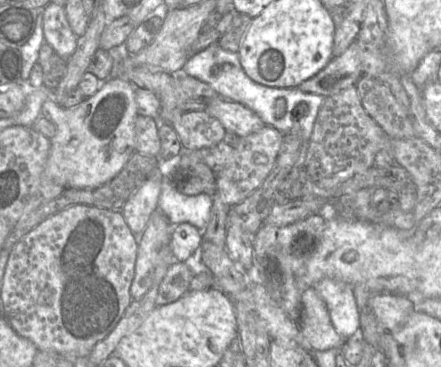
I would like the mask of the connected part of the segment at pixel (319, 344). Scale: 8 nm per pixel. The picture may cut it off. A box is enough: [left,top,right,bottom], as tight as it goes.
[300,286,346,350]

